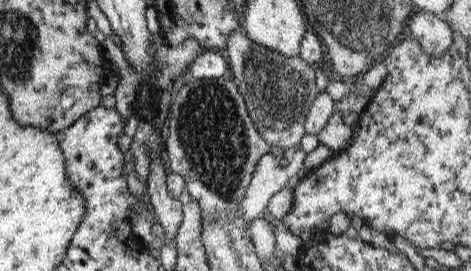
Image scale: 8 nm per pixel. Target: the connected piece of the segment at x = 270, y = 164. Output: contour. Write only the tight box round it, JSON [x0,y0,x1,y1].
[241,148,306,224]

